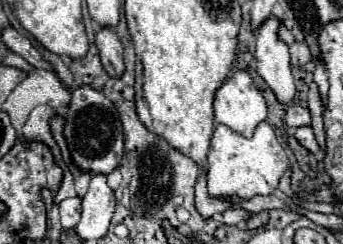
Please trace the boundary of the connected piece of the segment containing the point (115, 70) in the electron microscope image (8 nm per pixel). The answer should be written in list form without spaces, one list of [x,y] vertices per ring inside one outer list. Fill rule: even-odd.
[[[99,28],[95,32],[95,44],[99,48],[99,56],[101,56],[101,62],[107,70],[109,76],[117,76],[121,74],[123,68],[123,46],[119,42],[119,36],[113,28]]]

